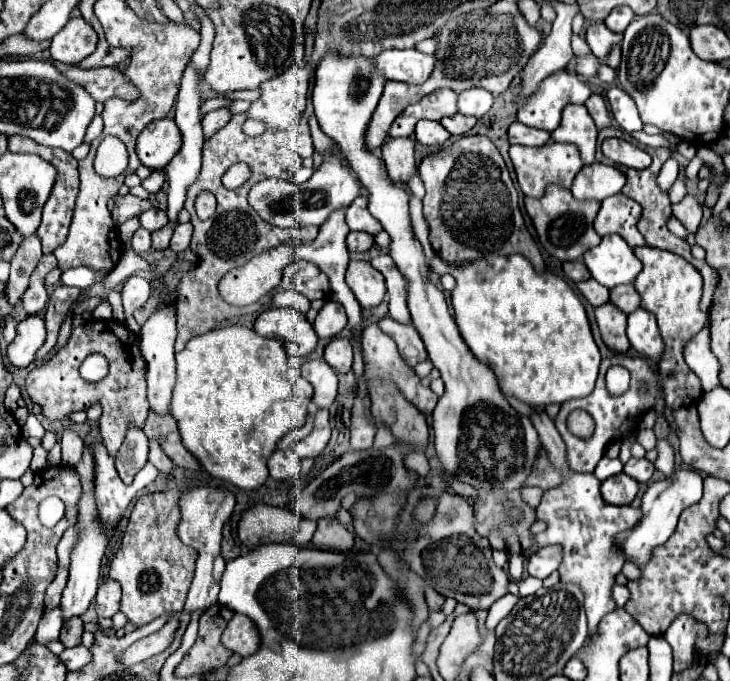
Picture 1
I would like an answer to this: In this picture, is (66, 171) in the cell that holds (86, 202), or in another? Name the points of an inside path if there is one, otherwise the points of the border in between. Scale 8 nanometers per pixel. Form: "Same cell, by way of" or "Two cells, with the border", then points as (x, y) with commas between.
Two cells, with the border (53, 254), (53, 251), (67, 240), (73, 220), (75, 203), (81, 184), (79, 179), (79, 162)

